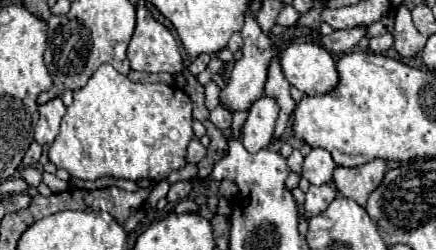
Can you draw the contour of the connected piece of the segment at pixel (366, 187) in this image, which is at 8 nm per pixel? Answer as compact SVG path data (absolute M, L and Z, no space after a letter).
M371 160L363 166L355 166L355 168L337 166L333 180L335 180L337 190L345 198L351 198L359 206L365 206L369 194L381 184L385 170L387 170L387 164L383 160Z

